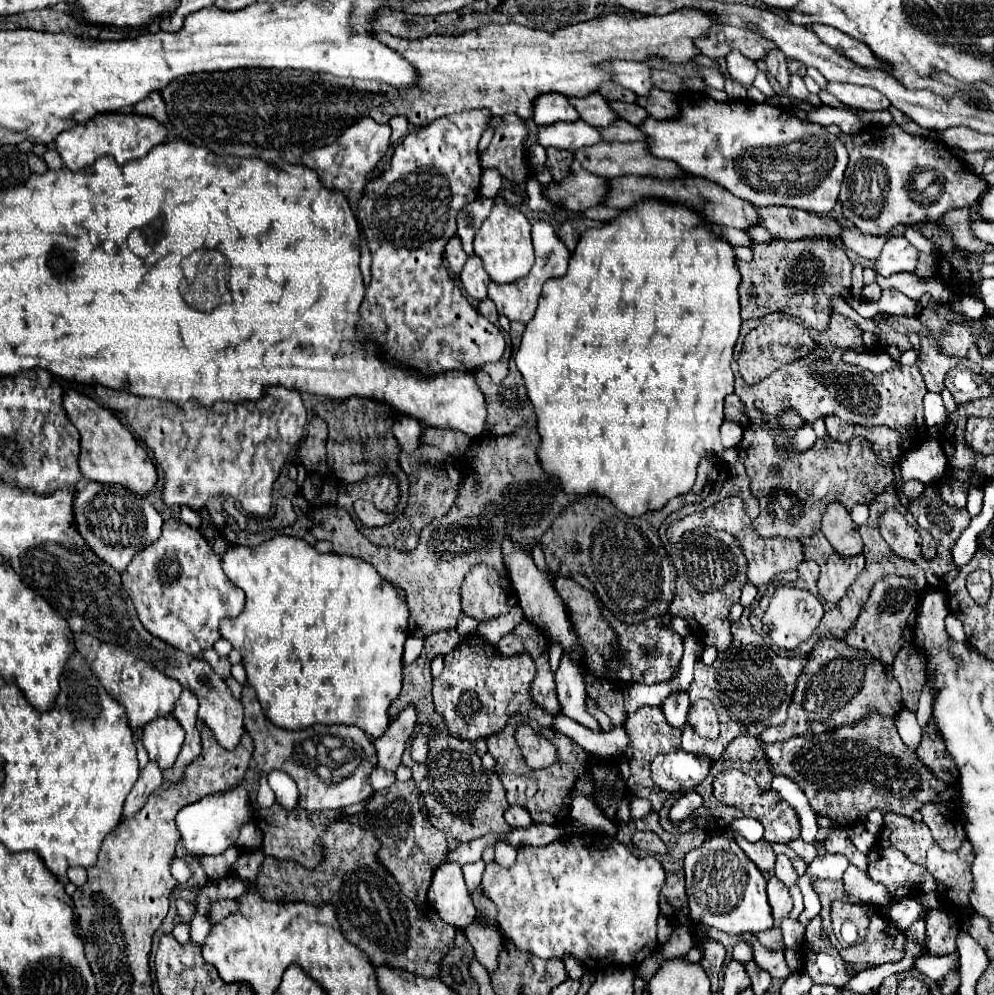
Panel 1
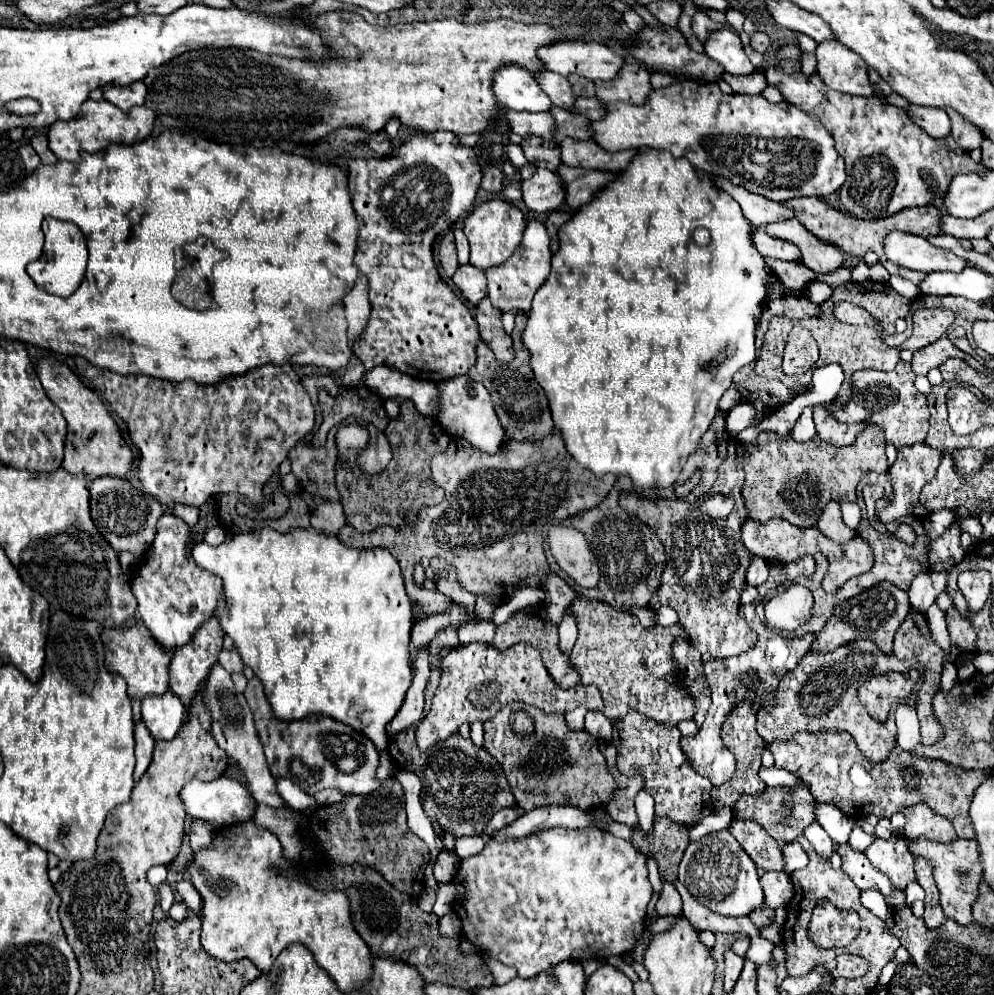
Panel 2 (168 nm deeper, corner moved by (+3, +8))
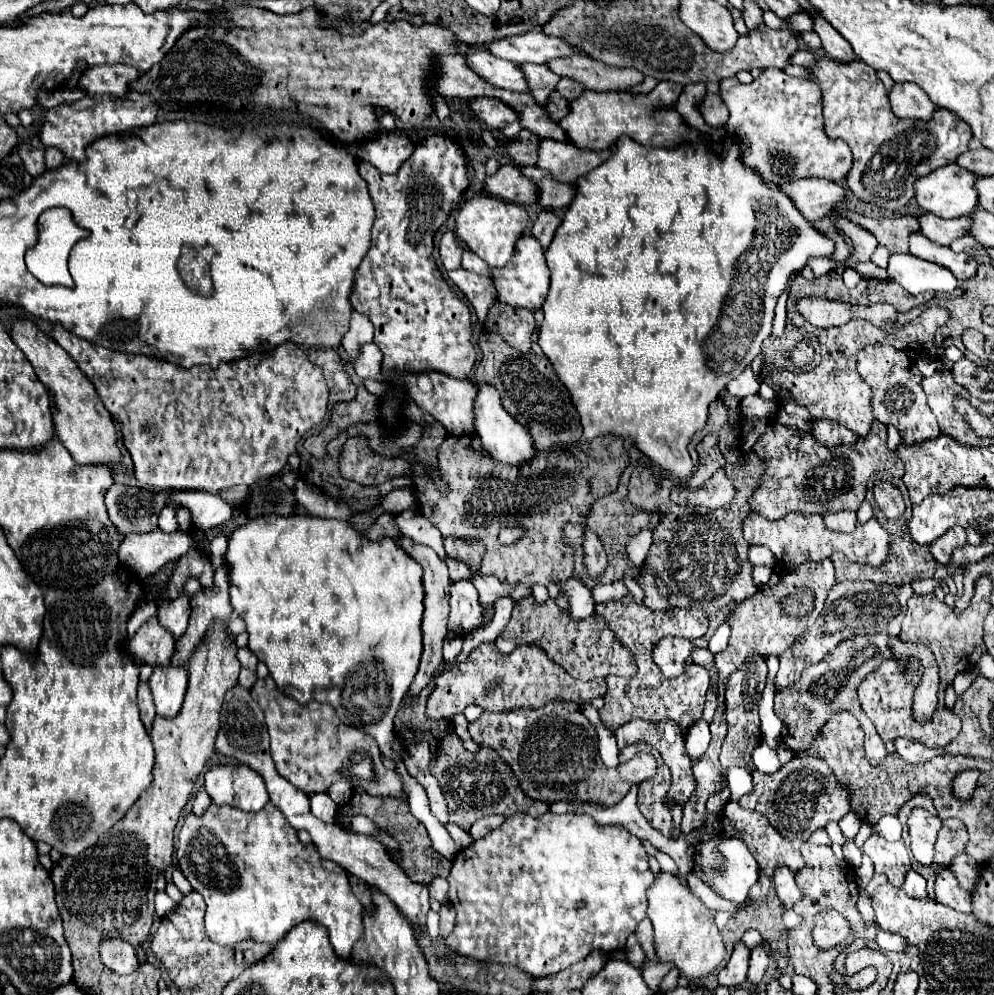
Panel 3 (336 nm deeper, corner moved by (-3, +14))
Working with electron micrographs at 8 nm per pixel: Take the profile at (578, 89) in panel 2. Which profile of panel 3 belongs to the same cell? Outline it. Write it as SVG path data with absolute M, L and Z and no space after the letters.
M562 78L558 82L556 90L562 92L562 96L568 96L568 100L576 100L580 94L584 94L586 88L584 88L584 84L580 84L580 82L572 80L572 78Z

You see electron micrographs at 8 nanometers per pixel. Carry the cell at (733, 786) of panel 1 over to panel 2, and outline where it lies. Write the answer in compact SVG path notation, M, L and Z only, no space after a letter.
M806 782L794 786L794 788L782 788L782 786L766 786L760 796L740 796L738 802L734 804L734 814L736 818L744 820L756 820L762 824L762 828L778 842L778 844L788 844L794 842L798 836L802 836L804 828L816 822L814 816L814 804L816 798L810 792L810 786Z

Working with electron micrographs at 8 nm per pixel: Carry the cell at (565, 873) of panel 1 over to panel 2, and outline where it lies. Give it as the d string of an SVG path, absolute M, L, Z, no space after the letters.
M556 826L520 840L500 842L490 838L480 854L460 862L452 884L456 886L454 910L462 920L462 936L476 952L514 966L520 978L536 978L564 960L608 958L632 952L644 930L646 906L652 898L646 856L632 842L594 828L570 830Z

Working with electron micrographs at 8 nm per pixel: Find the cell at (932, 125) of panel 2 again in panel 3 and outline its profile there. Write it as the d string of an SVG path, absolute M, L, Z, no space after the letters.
M896 84L888 96L894 112L902 118L932 120L936 112L936 104L930 104L926 92L922 92L916 84Z

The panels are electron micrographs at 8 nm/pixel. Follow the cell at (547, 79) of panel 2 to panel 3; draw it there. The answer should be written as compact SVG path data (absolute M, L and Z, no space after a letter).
M522 64L522 70L526 72L526 80L530 80L530 94L540 100L540 104L546 104L552 92L556 92L556 84L562 76L554 74L548 66L542 64Z

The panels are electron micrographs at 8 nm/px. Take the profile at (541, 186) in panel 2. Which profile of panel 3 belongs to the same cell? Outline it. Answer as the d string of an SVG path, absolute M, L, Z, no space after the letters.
M504 164L494 176L486 176L484 190L490 196L496 196L506 202L514 202L520 206L538 202L538 184L526 178L518 166Z

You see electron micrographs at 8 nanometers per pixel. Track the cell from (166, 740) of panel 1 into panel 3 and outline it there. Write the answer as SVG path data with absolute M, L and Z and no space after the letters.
M154 668L150 676L150 690L156 704L156 714L162 718L174 718L184 702L188 672L184 668Z

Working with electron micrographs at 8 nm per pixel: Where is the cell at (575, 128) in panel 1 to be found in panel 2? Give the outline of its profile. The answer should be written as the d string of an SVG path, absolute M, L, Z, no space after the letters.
M508 110L506 112L506 124L508 128L522 136L540 136L540 138L548 138L552 140L552 130L554 130L554 120L548 112L516 112L516 110Z

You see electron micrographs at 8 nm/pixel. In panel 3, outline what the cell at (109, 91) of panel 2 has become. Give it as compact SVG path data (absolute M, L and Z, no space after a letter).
M124 64L90 68L90 72L82 76L80 88L84 88L88 94L108 94L108 96L122 98L130 92L130 84L138 78L140 78L140 72Z

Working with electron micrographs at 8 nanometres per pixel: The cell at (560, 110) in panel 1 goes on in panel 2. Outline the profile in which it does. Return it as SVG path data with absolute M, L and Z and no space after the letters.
M502 66L492 78L492 90L498 104L510 110L542 112L552 108L548 96L522 66Z

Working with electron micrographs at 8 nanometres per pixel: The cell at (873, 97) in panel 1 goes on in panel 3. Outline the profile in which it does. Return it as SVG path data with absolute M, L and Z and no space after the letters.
M818 16L818 20L814 20L814 32L820 36L822 48L830 58L834 58L842 64L850 64L856 58L850 44L830 24L826 24L826 20L822 20L822 16Z

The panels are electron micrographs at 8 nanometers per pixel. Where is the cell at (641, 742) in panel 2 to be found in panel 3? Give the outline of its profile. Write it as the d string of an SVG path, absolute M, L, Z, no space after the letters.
M630 720L628 724L620 726L616 732L616 740L618 740L618 748L626 748L630 744L638 744L638 742L646 742L652 748L656 748L660 752L660 756L664 758L664 762L668 764L670 772L672 772L672 784L668 790L668 800L674 804L684 806L690 796L696 792L696 780L692 774L692 766L690 766L690 758L686 754L686 738L680 730L680 726L674 720L660 720L660 722L650 722L650 720Z

